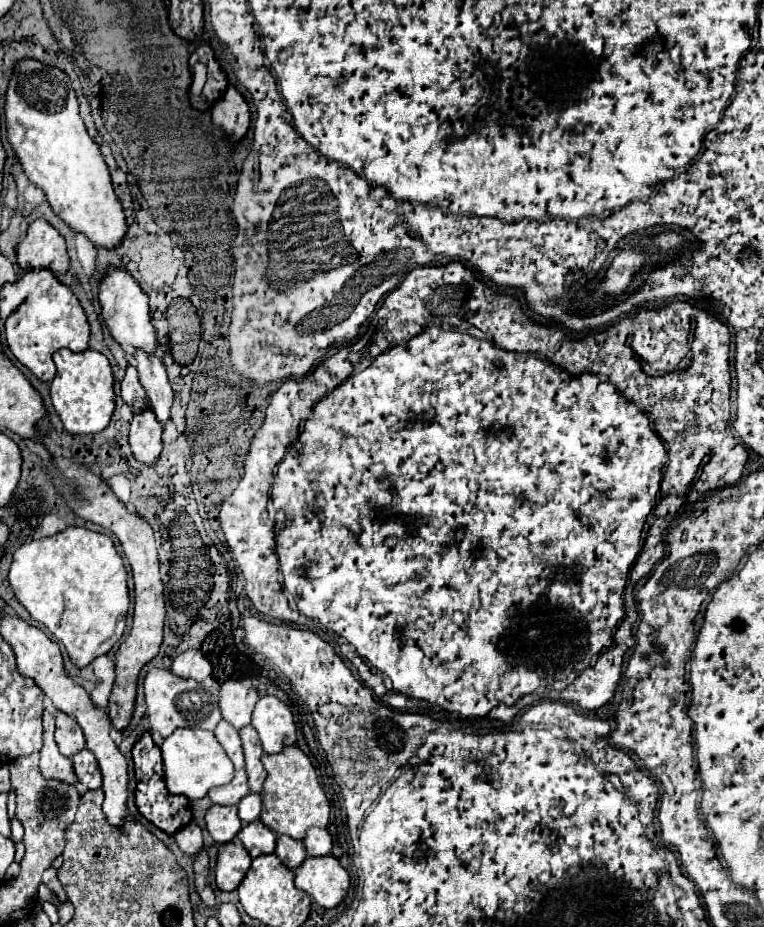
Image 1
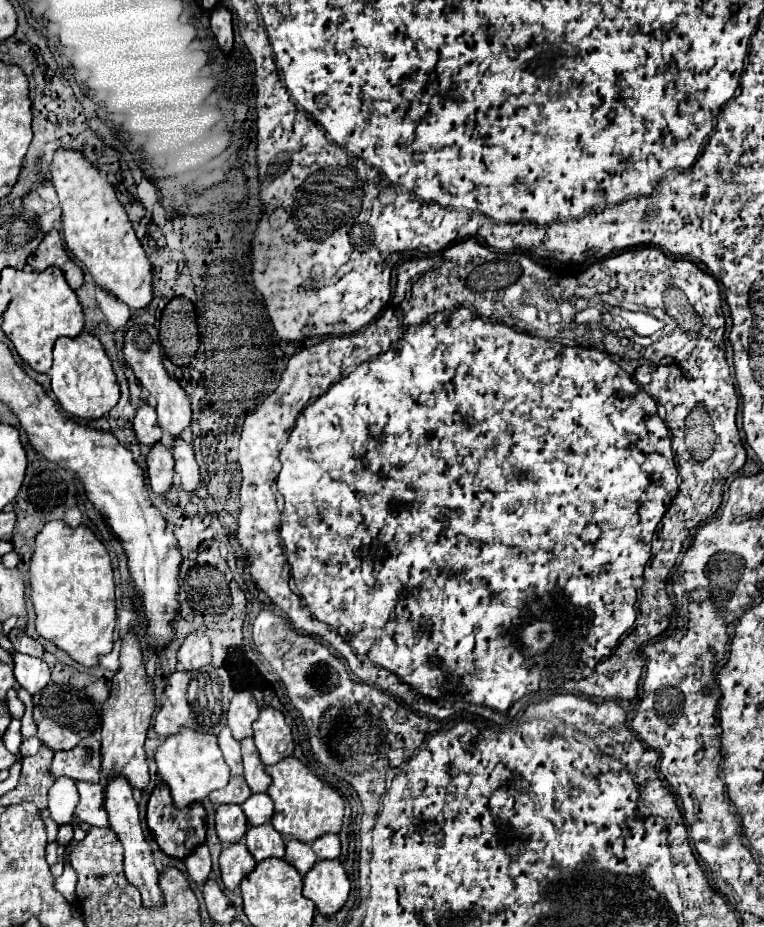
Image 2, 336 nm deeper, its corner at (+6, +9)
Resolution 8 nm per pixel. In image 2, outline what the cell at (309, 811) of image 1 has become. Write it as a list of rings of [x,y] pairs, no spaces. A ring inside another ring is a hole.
[[[286,756],[274,766],[266,766],[266,772],[272,776],[272,784],[266,792],[274,802],[274,814],[270,822],[284,838],[294,838],[310,844],[326,832],[340,832],[344,798],[334,788],[324,784],[316,774],[312,774],[304,764],[300,764],[300,760],[296,760],[294,756]],[[300,814],[308,818],[300,818]]]

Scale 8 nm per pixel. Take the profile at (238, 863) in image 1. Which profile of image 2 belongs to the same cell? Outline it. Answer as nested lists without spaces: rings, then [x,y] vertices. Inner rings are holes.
[[[240,842],[230,844],[220,854],[220,870],[222,870],[222,882],[228,890],[236,890],[240,880],[250,874],[256,866],[256,860],[248,852],[248,848]]]

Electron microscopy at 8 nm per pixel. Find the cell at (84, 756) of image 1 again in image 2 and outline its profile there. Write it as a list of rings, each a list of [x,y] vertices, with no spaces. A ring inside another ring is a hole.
[[[88,736],[76,748],[56,752],[50,772],[56,778],[68,776],[72,780],[98,782],[100,780],[100,740]]]

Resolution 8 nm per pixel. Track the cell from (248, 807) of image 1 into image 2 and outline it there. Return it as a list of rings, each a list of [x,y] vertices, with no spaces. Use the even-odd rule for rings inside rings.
[[[252,794],[242,804],[242,810],[244,810],[250,826],[260,826],[260,824],[266,824],[272,818],[274,804],[272,804],[268,794]]]

